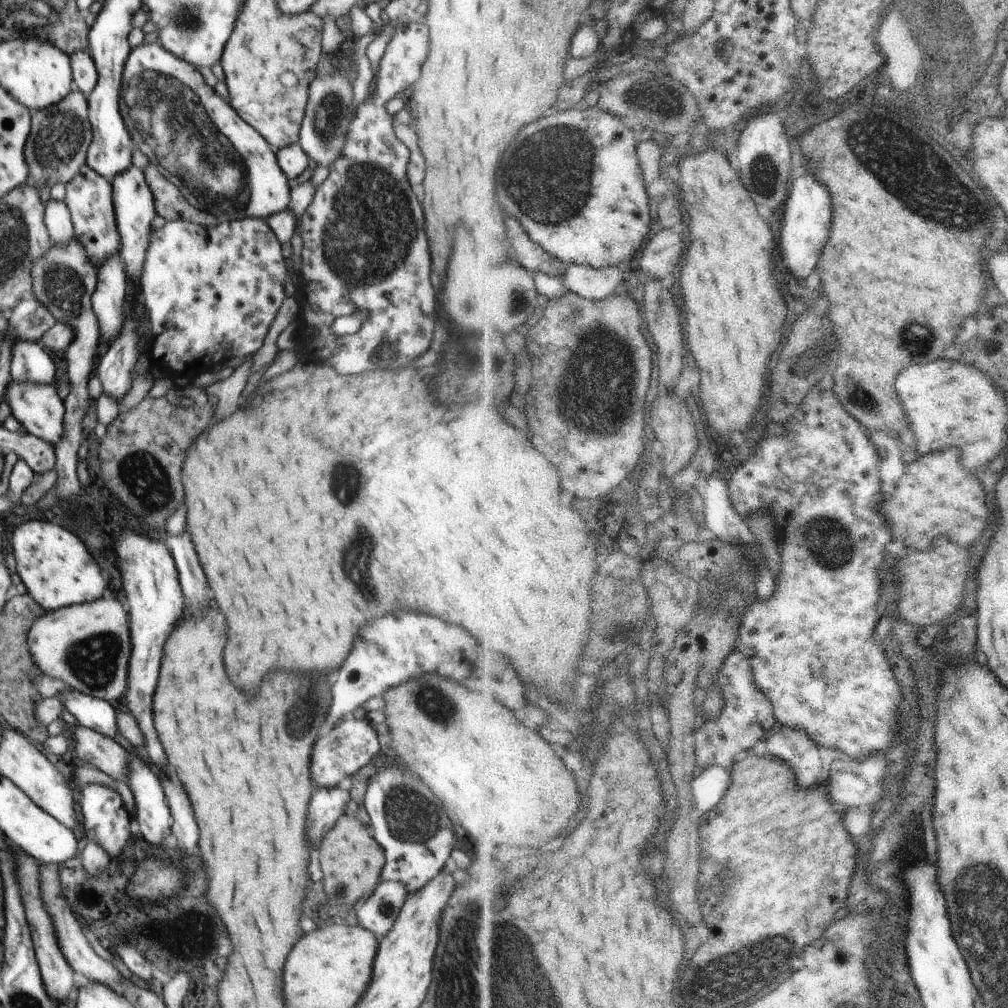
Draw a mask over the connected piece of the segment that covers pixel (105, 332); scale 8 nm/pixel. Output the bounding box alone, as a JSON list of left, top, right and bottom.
[91,253,129,350]

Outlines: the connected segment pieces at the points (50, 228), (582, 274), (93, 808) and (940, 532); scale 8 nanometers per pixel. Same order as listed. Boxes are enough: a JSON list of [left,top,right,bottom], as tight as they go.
[[43,198,75,245],[563,264,626,301],[80,785,132,860],[881,447,994,551]]

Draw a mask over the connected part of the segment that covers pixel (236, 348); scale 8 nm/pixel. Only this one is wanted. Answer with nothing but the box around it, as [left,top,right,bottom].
[140,216,289,387]

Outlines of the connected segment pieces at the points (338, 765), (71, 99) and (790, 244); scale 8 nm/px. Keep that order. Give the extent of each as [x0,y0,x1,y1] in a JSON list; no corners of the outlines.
[[310,716,382,788],[24,91,93,190],[781,171,834,281]]

